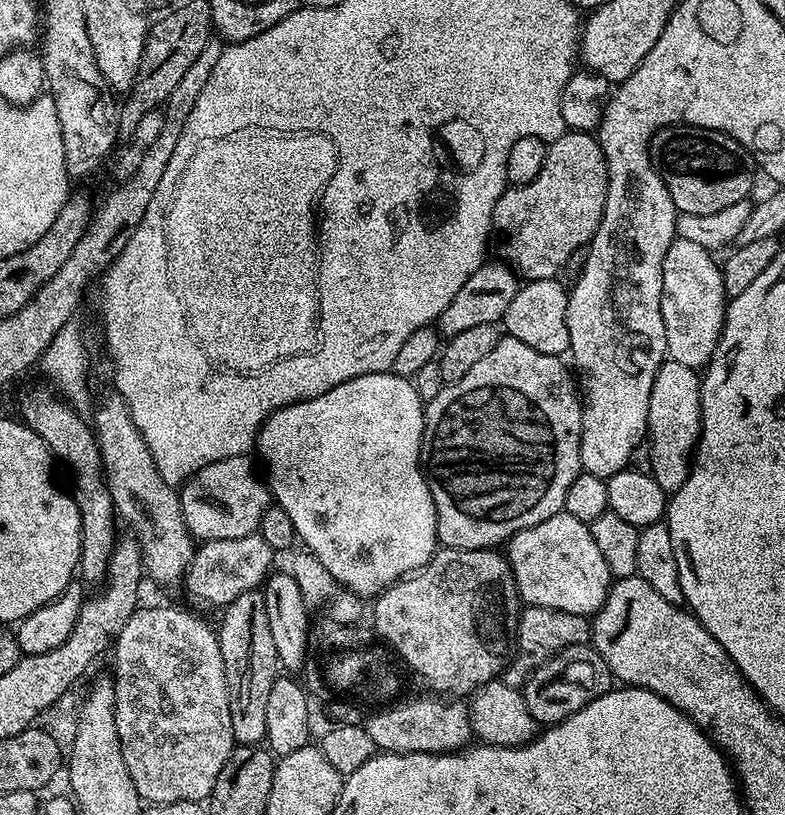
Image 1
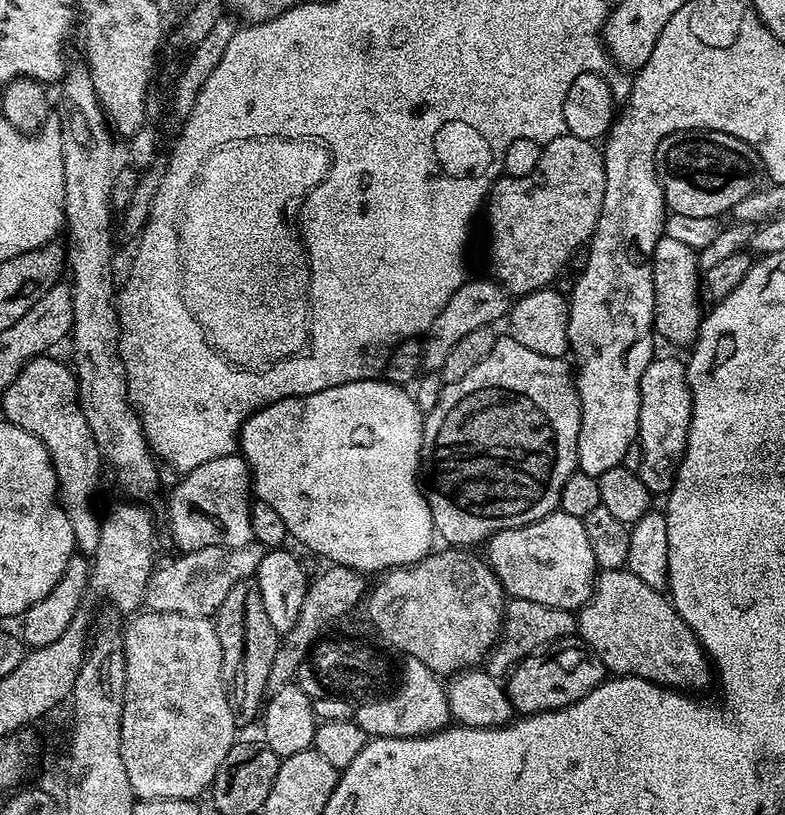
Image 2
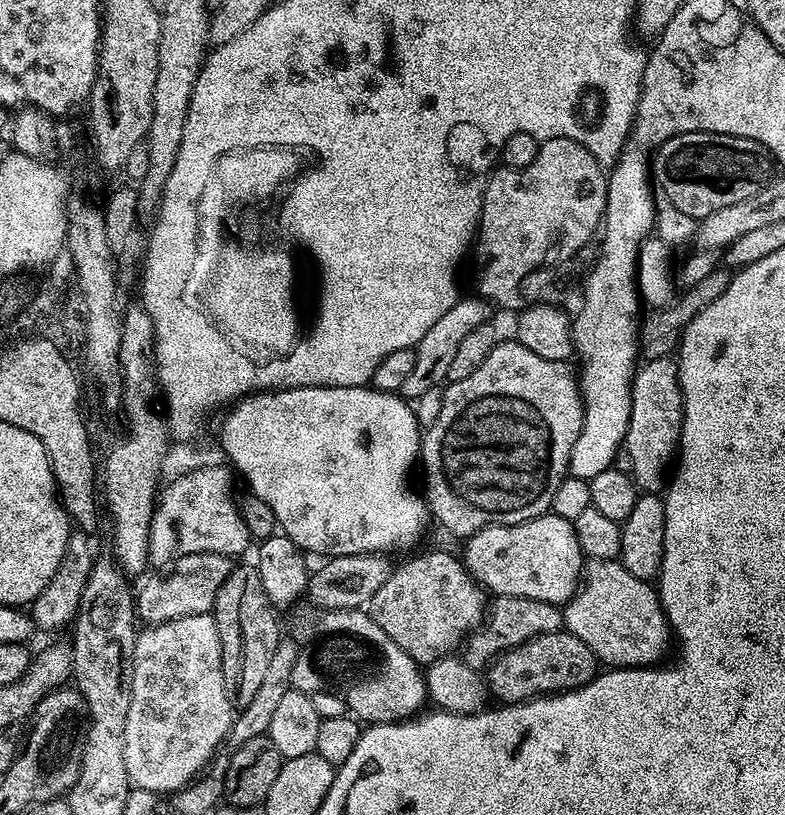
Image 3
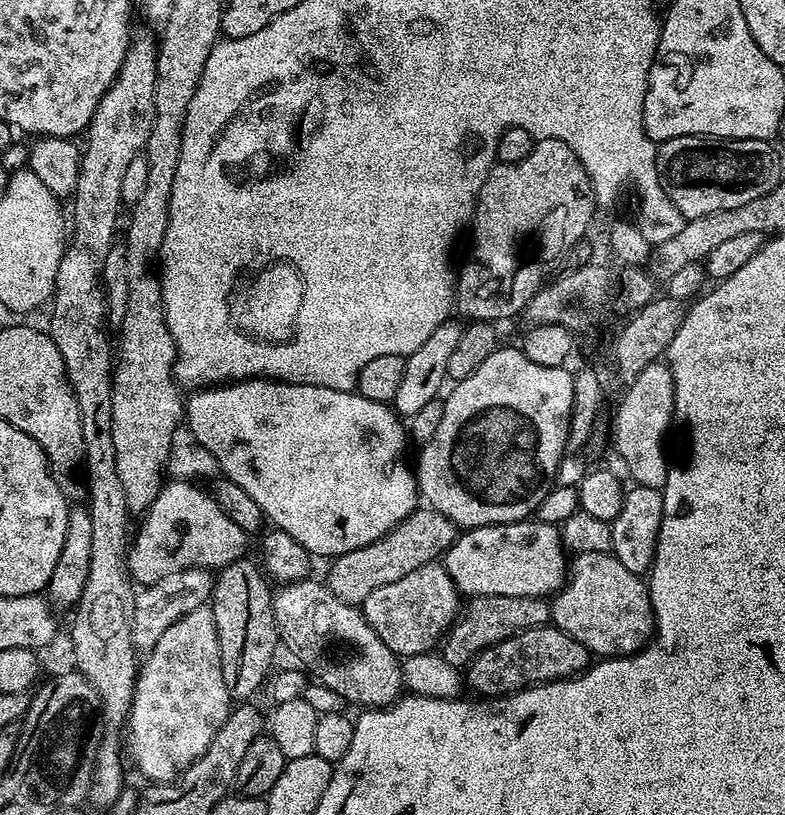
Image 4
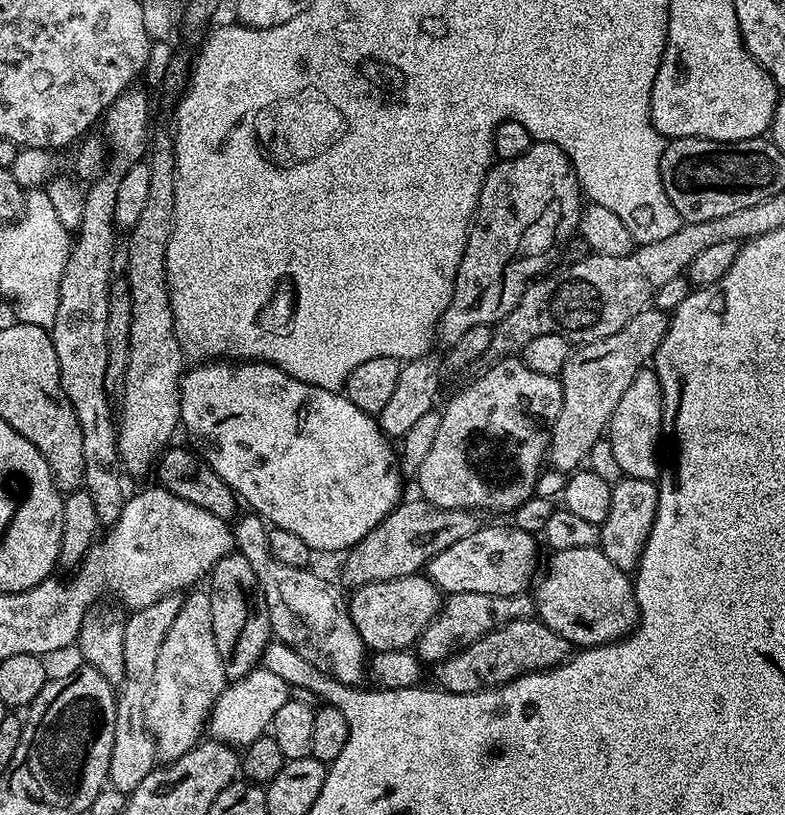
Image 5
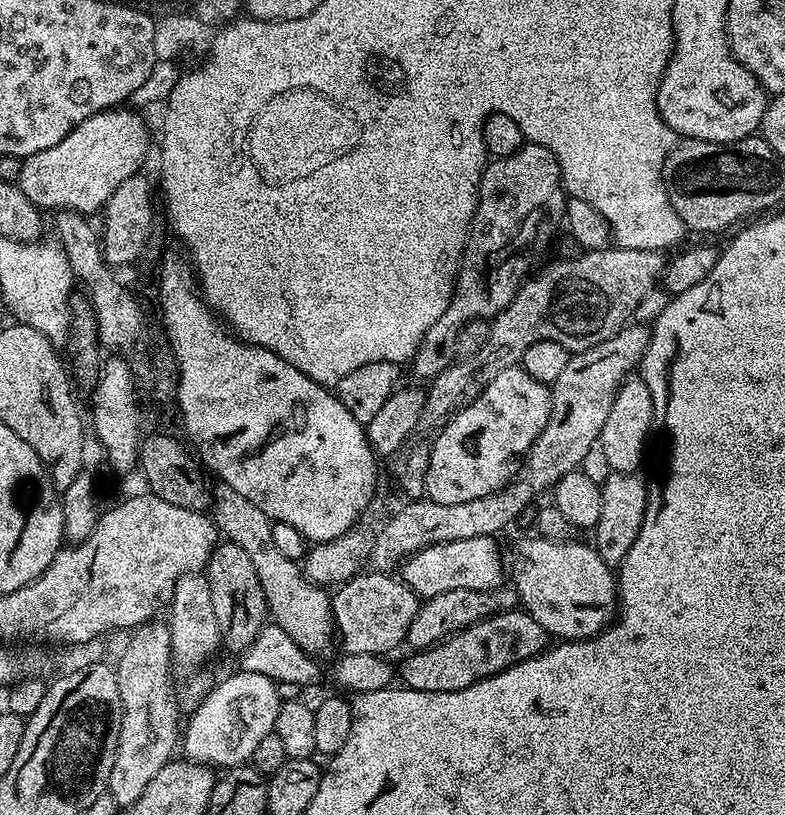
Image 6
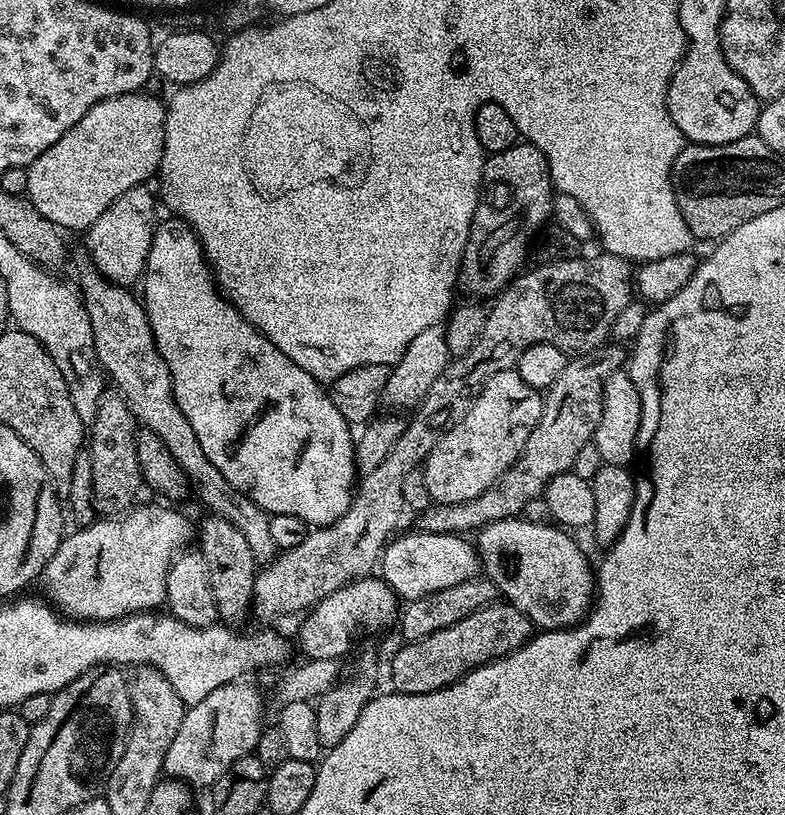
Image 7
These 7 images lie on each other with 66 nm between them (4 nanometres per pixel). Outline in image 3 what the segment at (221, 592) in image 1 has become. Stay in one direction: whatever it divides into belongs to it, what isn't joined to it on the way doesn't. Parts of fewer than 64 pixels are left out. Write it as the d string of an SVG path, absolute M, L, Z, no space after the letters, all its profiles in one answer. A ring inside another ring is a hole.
M186 554L173 559L170 567L161 576L152 576L144 585L141 586L140 592L135 593L136 614L141 621L145 620L145 625L165 624L167 620L177 620L178 618L186 618L194 614L209 614L212 611L214 602L218 598L218 590L222 590L222 582L226 582L226 578L230 578L234 560L231 556L222 556L220 554Z

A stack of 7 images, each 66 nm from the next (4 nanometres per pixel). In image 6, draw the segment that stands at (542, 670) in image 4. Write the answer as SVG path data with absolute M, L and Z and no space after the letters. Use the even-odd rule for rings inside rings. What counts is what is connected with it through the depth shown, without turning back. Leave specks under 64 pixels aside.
M523 610L500 612L496 616L466 626L460 632L446 637L440 643L413 651L398 668L403 687L423 692L453 692L466 690L474 682L490 678L503 668L534 658L549 647L546 629L538 626L530 613Z

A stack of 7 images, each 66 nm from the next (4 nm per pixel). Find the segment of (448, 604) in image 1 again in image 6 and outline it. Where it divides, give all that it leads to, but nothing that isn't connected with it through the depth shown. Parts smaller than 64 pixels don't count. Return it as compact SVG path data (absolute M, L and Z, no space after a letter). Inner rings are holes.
M364 570L344 581L331 593L332 619L336 621L338 640L344 643L343 651L347 654L370 654L371 656L384 656L395 650L399 644L403 645L408 639L410 622L414 622L414 614L421 606L414 589L403 579L396 580L384 570Z

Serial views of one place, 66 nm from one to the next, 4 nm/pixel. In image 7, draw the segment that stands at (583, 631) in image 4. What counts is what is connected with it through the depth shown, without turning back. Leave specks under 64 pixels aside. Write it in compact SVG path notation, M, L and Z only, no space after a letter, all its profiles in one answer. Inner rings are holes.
M523 518L499 520L479 529L474 540L483 575L494 582L497 593L512 604L540 630L571 628L588 615L596 594L596 573L588 556L571 540L569 533L555 523L535 524Z

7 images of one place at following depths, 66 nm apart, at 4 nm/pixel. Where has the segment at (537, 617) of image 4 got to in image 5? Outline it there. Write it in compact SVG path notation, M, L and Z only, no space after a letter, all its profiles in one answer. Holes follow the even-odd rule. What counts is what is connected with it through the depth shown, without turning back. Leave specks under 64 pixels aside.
M454 592L443 597L436 617L428 623L426 630L416 640L414 651L421 661L435 666L450 658L466 646L478 642L488 632L515 620L526 620L536 616L535 599L528 592L518 594L470 594Z

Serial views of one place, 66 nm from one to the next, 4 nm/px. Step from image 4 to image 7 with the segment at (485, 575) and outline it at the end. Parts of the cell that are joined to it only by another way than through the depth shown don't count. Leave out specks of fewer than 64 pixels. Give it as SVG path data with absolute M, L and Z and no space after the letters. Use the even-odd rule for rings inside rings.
M415 531L389 540L378 565L379 575L401 601L417 600L431 592L446 590L446 586L477 579L480 558L471 539L450 532Z

